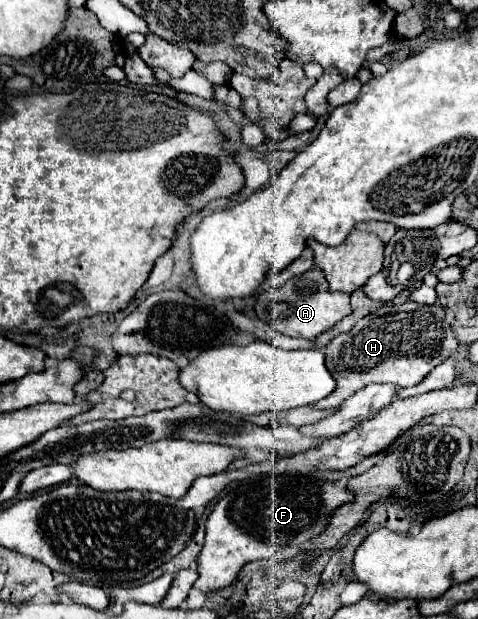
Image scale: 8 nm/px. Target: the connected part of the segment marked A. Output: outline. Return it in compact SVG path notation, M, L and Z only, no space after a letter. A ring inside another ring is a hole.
M313 268L297 278L291 278L279 288L271 288L259 294L257 298L257 316L271 324L277 332L291 336L291 338L307 338L315 340L319 334L331 330L337 322L353 312L349 304L349 294L345 292L331 292L329 284L319 268Z

